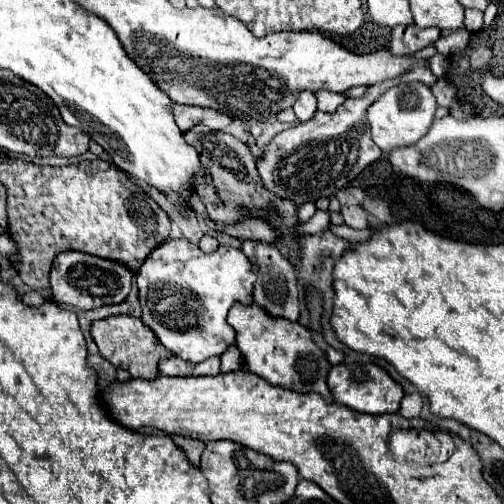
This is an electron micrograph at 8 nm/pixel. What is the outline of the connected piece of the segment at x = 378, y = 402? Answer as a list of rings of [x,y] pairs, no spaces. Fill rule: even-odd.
[[[353,362],[353,364],[331,366],[327,376],[327,386],[335,402],[365,414],[393,414],[399,410],[399,402],[403,398],[401,384],[397,384],[381,366],[373,362],[363,362],[363,364]]]

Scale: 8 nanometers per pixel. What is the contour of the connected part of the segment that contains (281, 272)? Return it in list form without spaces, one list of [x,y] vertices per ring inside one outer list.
[[[245,240],[241,244],[241,252],[255,266],[253,272],[257,276],[257,282],[253,288],[253,302],[259,304],[261,308],[265,308],[271,316],[297,320],[297,316],[299,316],[299,292],[297,292],[295,266],[291,266],[291,262],[277,248],[271,248],[269,244],[259,242],[259,240]]]

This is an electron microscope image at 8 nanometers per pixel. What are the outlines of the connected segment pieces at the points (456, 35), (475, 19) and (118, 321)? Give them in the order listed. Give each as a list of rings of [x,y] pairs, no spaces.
[[[457,30],[457,32],[453,32],[453,34],[443,36],[443,42],[437,42],[435,48],[437,48],[441,54],[447,54],[447,56],[457,54],[457,52],[461,52],[461,50],[467,48],[469,36],[471,36],[471,34],[469,34],[467,30]]]
[[[465,10],[465,28],[481,30],[481,26],[483,26],[483,12],[481,10]]]
[[[111,316],[105,320],[97,320],[91,326],[91,336],[103,354],[115,368],[127,370],[133,378],[151,380],[157,376],[157,362],[161,358],[169,358],[171,352],[157,340],[155,332],[141,322],[141,318],[133,316]]]

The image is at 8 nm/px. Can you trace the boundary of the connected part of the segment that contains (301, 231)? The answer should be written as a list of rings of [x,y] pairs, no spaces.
[[[317,210],[315,215],[306,223],[300,224],[296,230],[299,235],[307,235],[307,234],[321,234],[323,230],[328,228],[330,221],[329,213]]]

